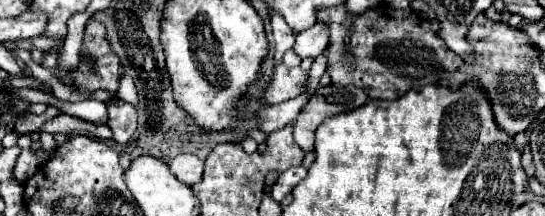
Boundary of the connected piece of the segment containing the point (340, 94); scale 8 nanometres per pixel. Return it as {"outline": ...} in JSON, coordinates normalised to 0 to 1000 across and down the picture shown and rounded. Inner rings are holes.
{"outline":[[[598,394],[583,403],[583,421],[569,449],[569,468],[558,486],[550,514],[543,569],[539,569],[539,653],[558,690],[572,699],[576,690],[576,606],[580,588],[620,523],[650,514],[664,495],[675,468],[675,440],[668,412],[650,403],[650,394]]]}

